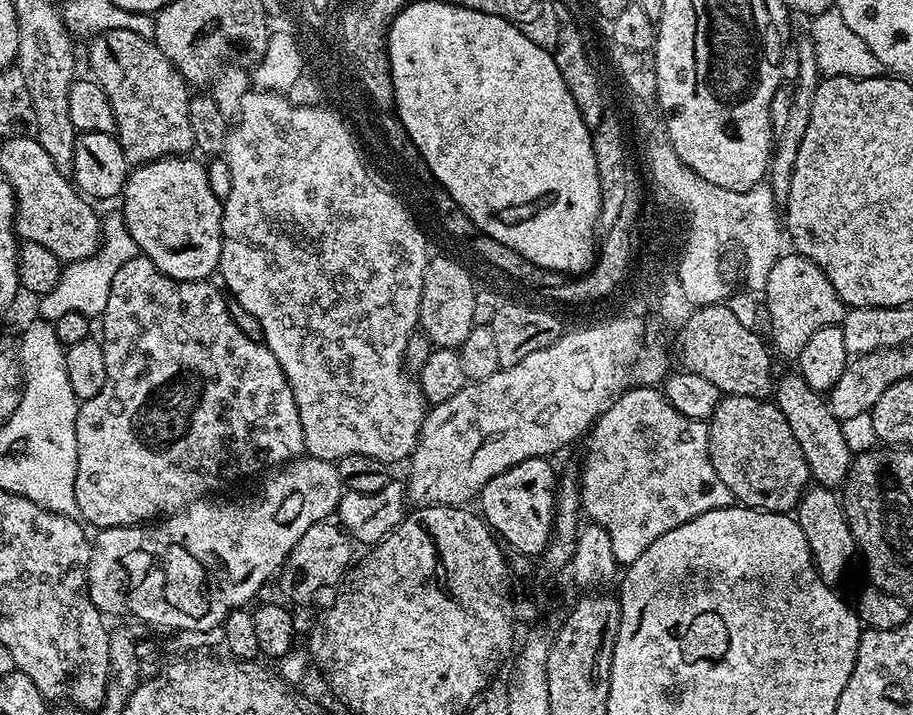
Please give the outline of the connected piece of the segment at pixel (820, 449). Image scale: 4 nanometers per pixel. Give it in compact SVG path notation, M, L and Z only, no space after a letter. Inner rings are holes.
M792 374L775 381L774 403L782 410L790 430L794 430L794 438L798 438L798 446L808 463L809 477L819 487L839 489L848 477L848 467L852 465L854 453L848 448L840 429L841 421L828 408L827 399L806 386L799 374Z

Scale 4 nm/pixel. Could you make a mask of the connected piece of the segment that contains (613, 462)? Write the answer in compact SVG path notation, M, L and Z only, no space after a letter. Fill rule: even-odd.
M637 386L619 393L588 429L587 440L584 465L578 468L580 507L591 523L602 526L602 530L610 534L610 546L617 565L632 564L634 558L640 557L646 546L650 546L650 542L698 518L698 514L733 507L734 498L726 482L718 478L718 470L714 470L710 462L707 423L678 414L659 387Z

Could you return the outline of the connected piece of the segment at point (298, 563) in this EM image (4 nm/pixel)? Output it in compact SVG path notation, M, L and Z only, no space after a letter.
M326 519L310 526L310 530L306 530L306 534L302 534L302 538L298 538L294 550L290 550L290 554L284 560L284 566L278 573L279 591L285 597L289 596L290 590L292 590L292 578L288 572L292 570L292 576L296 576L294 570L298 570L298 592L291 603L296 606L310 603L323 588L330 587L329 589L331 589L333 586L339 585L353 563L352 548L354 549L353 541L339 523Z

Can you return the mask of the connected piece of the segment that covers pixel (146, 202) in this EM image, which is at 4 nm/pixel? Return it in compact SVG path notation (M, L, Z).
M187 155L135 165L124 183L122 215L137 249L175 280L208 280L220 267L224 205L210 190L208 169Z

